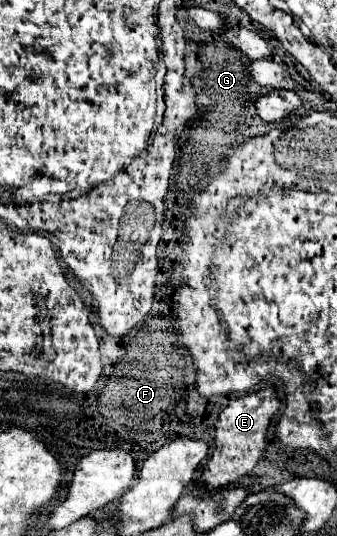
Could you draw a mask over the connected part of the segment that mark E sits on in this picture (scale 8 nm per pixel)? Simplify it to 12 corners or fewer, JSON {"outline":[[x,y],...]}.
{"outline":[[274,386],[232,400],[216,422],[200,482],[252,472],[278,412]]}

